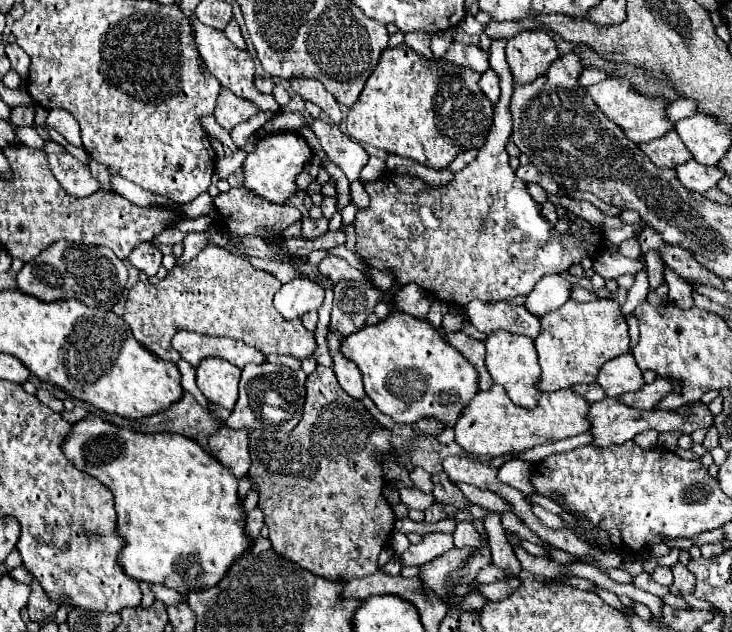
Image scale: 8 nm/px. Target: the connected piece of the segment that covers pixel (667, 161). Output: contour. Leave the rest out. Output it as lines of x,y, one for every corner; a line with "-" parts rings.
675,130
667,132
665,136
649,142
649,144
639,144
639,148
659,168
675,168
677,164
683,164
693,158
691,152
687,152
685,144
679,140

